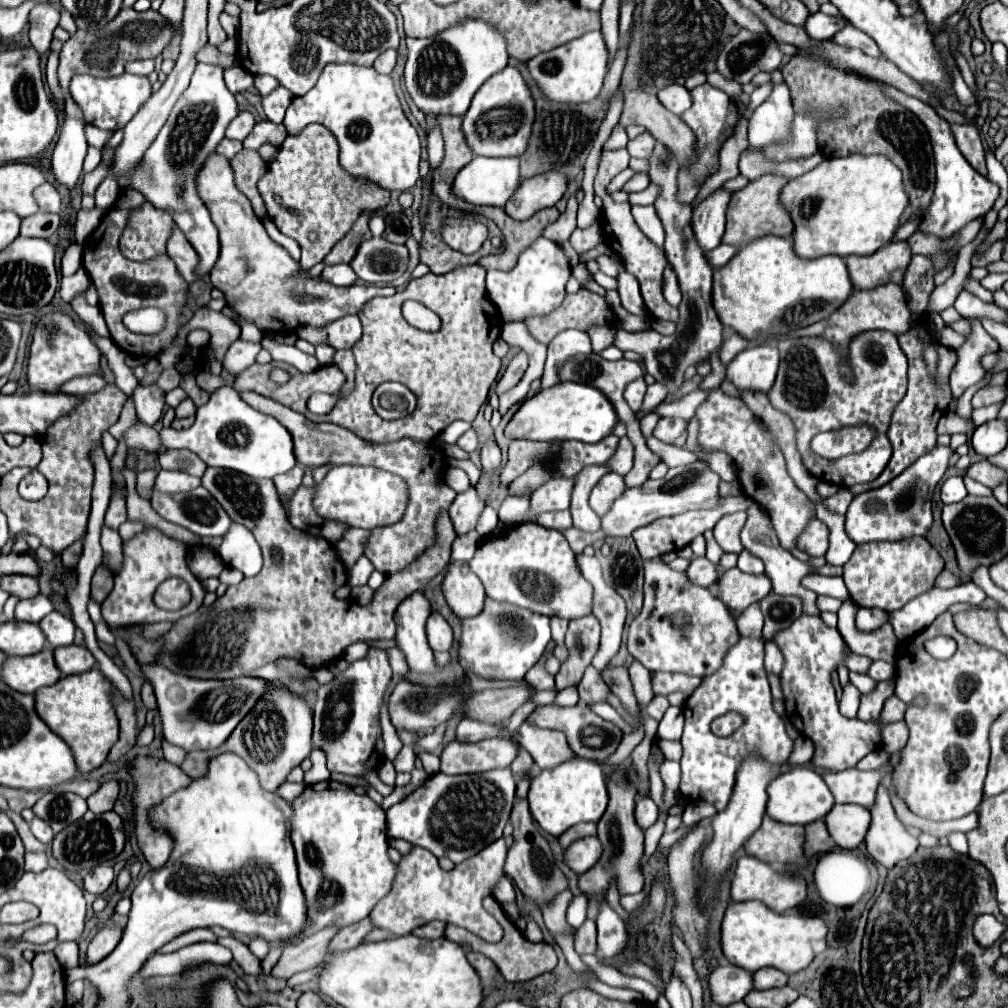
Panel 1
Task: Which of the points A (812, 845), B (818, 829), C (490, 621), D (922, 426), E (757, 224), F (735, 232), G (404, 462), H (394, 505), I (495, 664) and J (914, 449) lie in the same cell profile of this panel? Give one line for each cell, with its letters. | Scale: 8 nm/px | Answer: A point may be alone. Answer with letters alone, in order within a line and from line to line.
A B
C I
D J
E F
G
H

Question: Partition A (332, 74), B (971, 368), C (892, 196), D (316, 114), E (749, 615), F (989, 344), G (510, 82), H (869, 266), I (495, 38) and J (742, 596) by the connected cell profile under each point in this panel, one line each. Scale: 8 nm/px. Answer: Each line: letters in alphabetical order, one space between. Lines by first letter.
A D
B F
C
E
G
H
I
J

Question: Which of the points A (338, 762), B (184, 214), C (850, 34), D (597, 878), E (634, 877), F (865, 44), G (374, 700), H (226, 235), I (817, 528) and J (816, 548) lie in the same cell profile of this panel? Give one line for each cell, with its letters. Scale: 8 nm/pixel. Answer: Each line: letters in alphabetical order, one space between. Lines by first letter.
A G
B
C F
D E
H
I J

